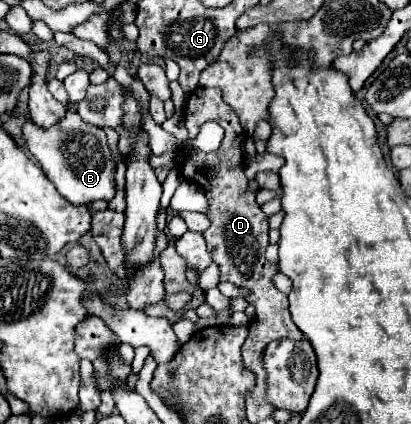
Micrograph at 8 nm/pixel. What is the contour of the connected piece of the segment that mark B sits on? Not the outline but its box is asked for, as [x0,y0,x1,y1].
[24,110,116,206]

